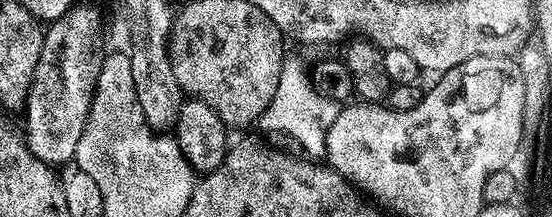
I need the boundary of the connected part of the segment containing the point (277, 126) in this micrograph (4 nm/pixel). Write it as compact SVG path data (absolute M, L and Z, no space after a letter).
M287 57L283 61L281 81L277 81L277 93L273 93L273 101L269 101L269 105L265 109L261 127L267 131L284 131L285 134L292 135L299 142L300 149L298 148L298 150L306 158L319 161L326 156L327 130L333 125L340 110L340 104L336 103L334 99L327 99L315 91L308 68L306 66L303 68L302 61Z

